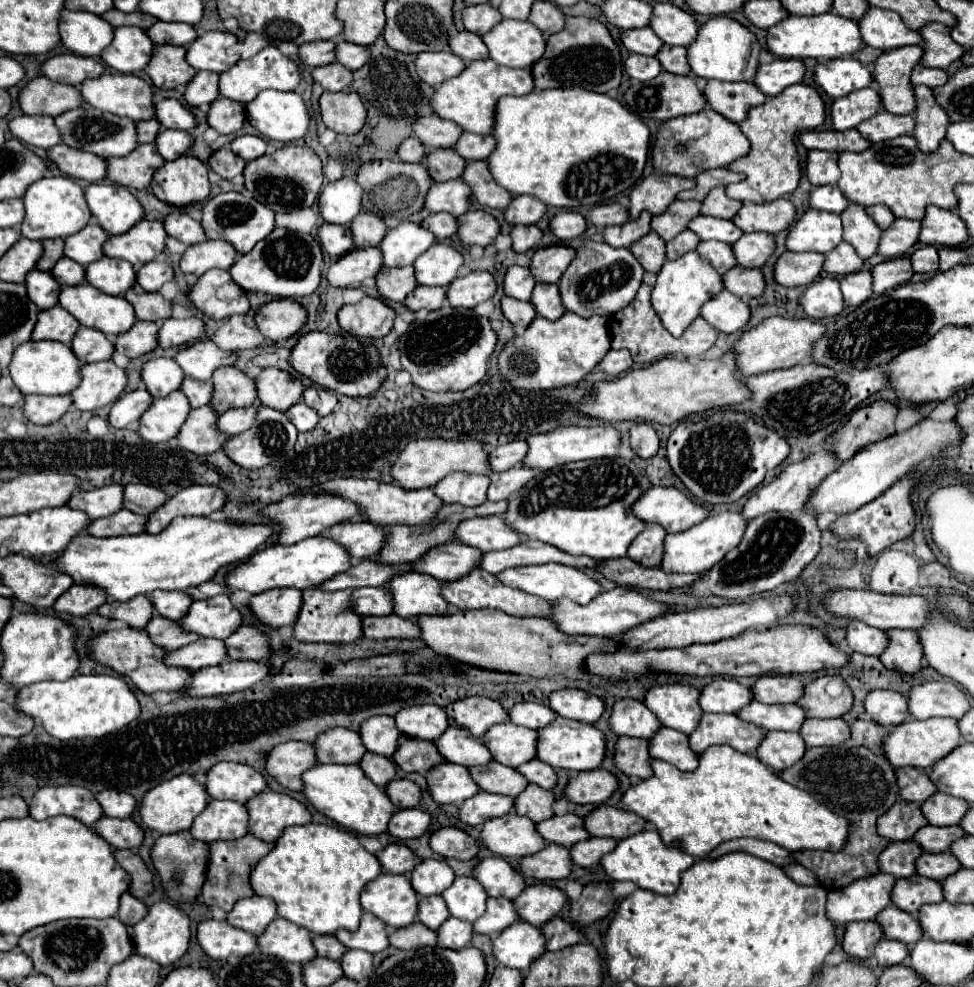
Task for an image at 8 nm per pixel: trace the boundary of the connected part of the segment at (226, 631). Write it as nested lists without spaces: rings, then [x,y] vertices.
[[[222,593],[204,601],[194,601],[180,623],[186,631],[198,633],[200,637],[226,639],[242,625],[242,613],[232,605],[228,593]]]

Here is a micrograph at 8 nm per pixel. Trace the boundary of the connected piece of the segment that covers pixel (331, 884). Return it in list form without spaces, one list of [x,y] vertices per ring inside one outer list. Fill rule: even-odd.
[[[300,825],[286,827],[274,849],[260,859],[250,875],[250,885],[256,895],[276,901],[280,917],[304,927],[316,935],[332,935],[338,929],[356,931],[362,915],[360,891],[382,873],[378,859],[368,853],[356,835],[334,825]],[[336,925],[336,927],[316,927]]]

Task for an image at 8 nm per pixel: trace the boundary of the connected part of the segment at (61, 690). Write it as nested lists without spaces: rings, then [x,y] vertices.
[[[76,675],[64,683],[32,683],[32,687],[18,689],[16,707],[36,721],[40,719],[44,729],[56,739],[104,737],[140,715],[140,703],[128,683],[112,675]]]

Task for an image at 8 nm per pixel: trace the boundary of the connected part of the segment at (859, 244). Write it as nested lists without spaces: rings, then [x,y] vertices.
[[[850,203],[842,213],[840,213],[842,225],[844,225],[844,235],[842,239],[850,243],[856,253],[862,259],[868,259],[876,253],[878,241],[880,241],[880,227],[864,213],[864,207]]]

